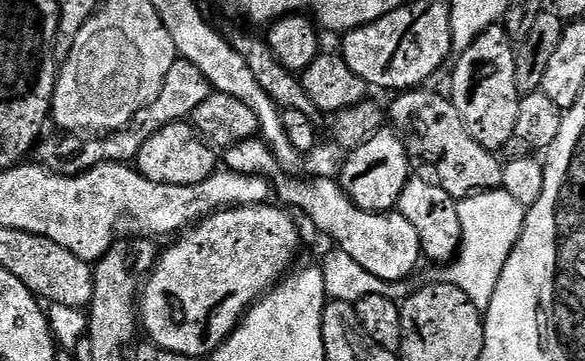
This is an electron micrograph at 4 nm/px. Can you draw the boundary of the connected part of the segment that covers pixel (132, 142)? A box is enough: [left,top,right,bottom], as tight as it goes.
[35,57,210,175]

